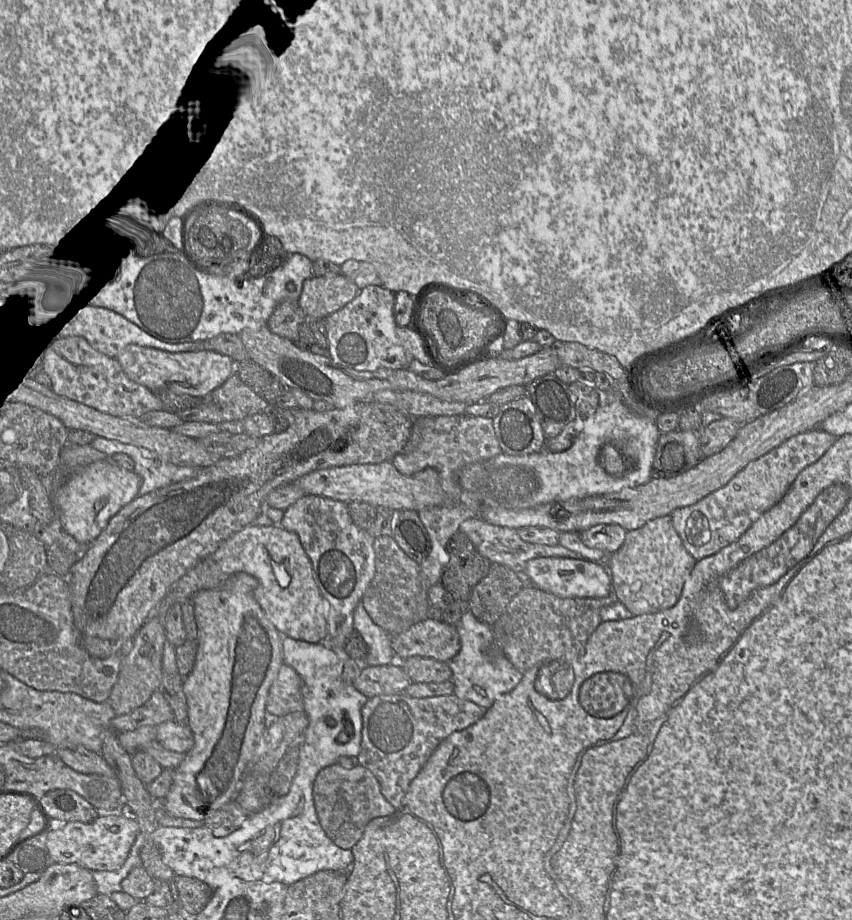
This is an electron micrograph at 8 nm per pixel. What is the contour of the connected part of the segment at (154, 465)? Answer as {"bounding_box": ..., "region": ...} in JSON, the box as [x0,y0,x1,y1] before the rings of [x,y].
{"bounding_box":[90,436,198,496],"region":[[[96,436],[90,444],[107,456],[125,453],[134,461],[134,472],[140,477],[138,496],[143,496],[169,484],[194,477],[198,468],[177,466],[147,449]]]}

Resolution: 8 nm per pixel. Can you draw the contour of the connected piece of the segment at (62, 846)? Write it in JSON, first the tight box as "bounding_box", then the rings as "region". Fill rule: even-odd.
{"bounding_box":[46,814,140,871],"region":[[[100,814],[89,823],[57,823],[56,827],[47,833],[46,845],[52,862],[78,864],[90,871],[115,871],[124,865],[139,833],[140,827],[136,820],[129,820],[122,815]]]}

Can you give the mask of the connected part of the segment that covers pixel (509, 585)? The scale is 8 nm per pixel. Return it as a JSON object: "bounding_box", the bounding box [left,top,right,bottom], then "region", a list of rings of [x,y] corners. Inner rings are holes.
{"bounding_box":[467,563,523,626],"region":[[[492,563],[488,574],[473,588],[467,601],[468,610],[480,622],[492,626],[522,588],[523,581],[517,573]]]}

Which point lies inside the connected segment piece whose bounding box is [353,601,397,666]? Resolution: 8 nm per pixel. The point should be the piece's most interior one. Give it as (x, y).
(378, 641)

